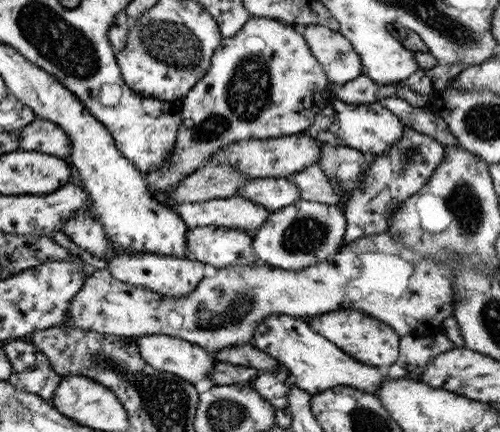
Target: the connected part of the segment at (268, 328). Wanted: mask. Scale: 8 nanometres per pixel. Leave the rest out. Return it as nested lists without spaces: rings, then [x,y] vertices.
[[[286,314],[265,315],[254,328],[250,344],[261,352],[277,358],[294,378],[295,386],[306,393],[329,389],[335,385],[347,385],[365,393],[376,394],[381,379],[385,377],[382,368],[371,367],[351,358],[326,338],[315,333],[307,323]]]

